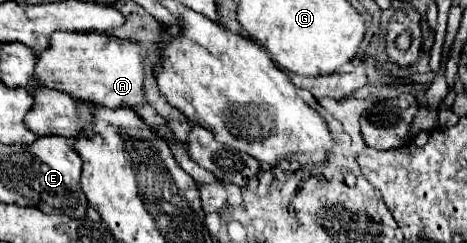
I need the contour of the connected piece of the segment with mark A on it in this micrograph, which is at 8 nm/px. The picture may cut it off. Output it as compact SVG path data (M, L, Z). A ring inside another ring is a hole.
M58 33L50 37L50 47L38 55L38 79L42 79L42 85L48 89L68 91L76 99L94 105L136 109L146 103L144 57L146 51L138 41L118 39L106 33Z

